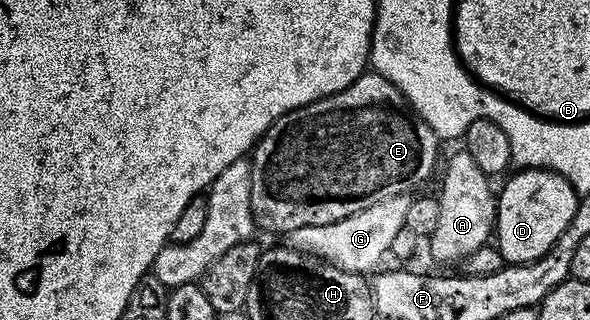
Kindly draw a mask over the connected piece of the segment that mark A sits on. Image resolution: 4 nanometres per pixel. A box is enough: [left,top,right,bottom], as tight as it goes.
[427,148,496,262]

